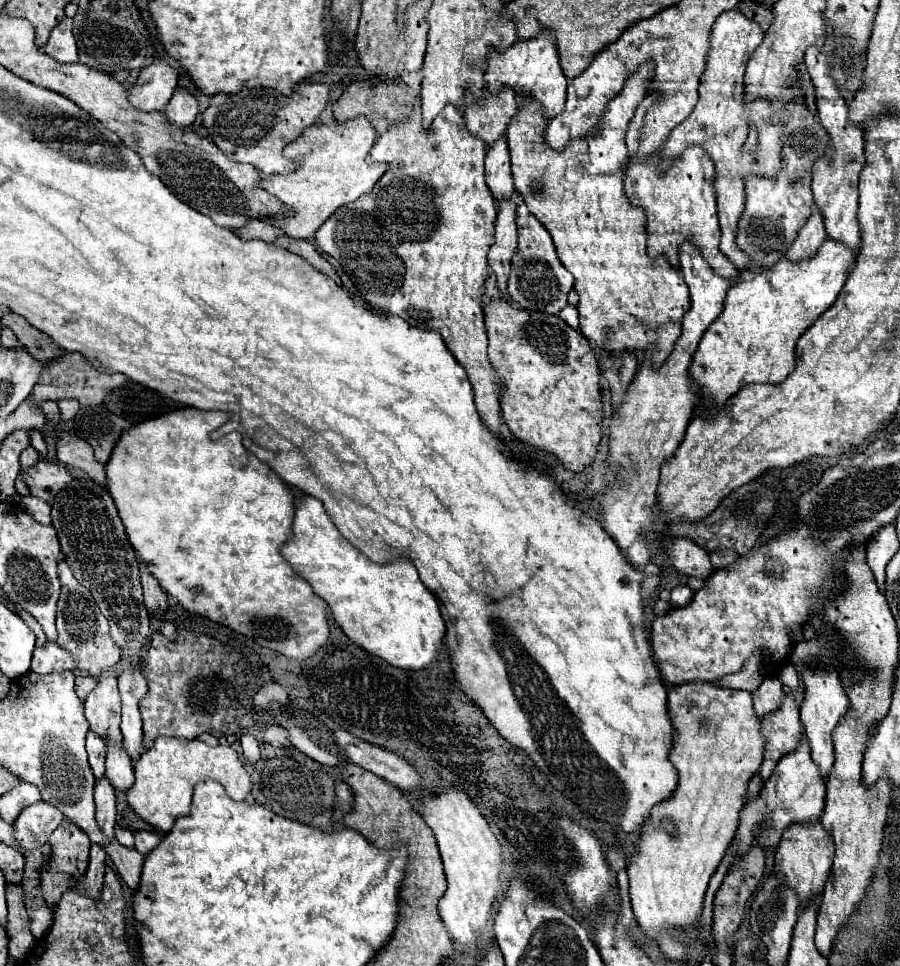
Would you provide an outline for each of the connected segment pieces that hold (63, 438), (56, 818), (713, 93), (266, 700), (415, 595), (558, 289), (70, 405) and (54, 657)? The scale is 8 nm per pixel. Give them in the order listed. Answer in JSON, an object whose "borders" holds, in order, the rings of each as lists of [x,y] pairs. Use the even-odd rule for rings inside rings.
{"borders":[[[[59,431],[57,459],[65,465],[73,465],[73,467],[83,469],[93,481],[97,481],[99,485],[105,487],[105,465],[95,461],[91,445],[87,445],[87,441],[79,439],[77,435],[71,435],[67,431]]],[[[35,803],[23,809],[23,813],[19,813],[19,817],[15,819],[15,839],[27,851],[37,849],[49,841],[51,833],[59,827],[61,821],[63,813],[59,813],[59,809],[47,803]]],[[[729,11],[715,21],[711,31],[711,47],[707,53],[707,65],[701,77],[699,87],[699,103],[695,105],[693,113],[679,123],[667,143],[661,149],[663,165],[661,169],[667,169],[671,165],[671,159],[681,157],[683,149],[691,145],[699,145],[713,161],[715,165],[715,189],[717,189],[717,213],[719,213],[719,225],[721,225],[721,253],[733,261],[743,273],[749,265],[749,257],[735,245],[735,229],[737,221],[745,207],[745,175],[761,175],[761,177],[775,177],[779,173],[779,155],[781,155],[781,139],[783,129],[771,125],[773,117],[773,105],[771,101],[757,99],[751,103],[745,103],[743,99],[743,75],[749,57],[753,51],[761,45],[763,31],[757,23],[749,21],[741,11]],[[749,121],[753,121],[759,127],[759,149],[753,155],[743,153],[743,143],[749,133]]],[[[267,683],[267,685],[259,687],[259,691],[253,695],[253,701],[257,707],[267,707],[273,701],[283,705],[283,703],[287,703],[287,693],[279,683]]],[[[297,493],[295,501],[293,535],[283,543],[281,555],[329,605],[333,617],[337,615],[343,633],[371,655],[399,669],[419,671],[433,663],[445,637],[443,617],[437,597],[421,583],[415,565],[407,559],[375,565],[339,533],[319,499]]],[[[519,201],[517,207],[517,229],[519,247],[511,261],[509,295],[519,307],[527,311],[543,311],[549,315],[557,315],[567,305],[567,293],[573,289],[573,275],[561,265],[547,229],[535,219],[535,215],[529,213],[523,201]]],[[[61,399],[57,403],[61,407],[61,421],[65,423],[67,419],[73,419],[79,411],[79,401],[73,401],[73,399]]],[[[47,643],[43,649],[33,651],[33,661],[31,661],[31,671],[33,673],[61,673],[61,671],[73,671],[73,659],[71,655],[61,649],[57,643]]]]}

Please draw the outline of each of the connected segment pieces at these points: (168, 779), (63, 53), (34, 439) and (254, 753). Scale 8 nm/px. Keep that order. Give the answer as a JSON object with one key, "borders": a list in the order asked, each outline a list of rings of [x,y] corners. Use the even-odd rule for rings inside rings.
{"borders":[[[[159,737],[157,743],[151,749],[143,751],[139,761],[135,761],[135,783],[127,791],[127,801],[143,821],[167,833],[171,831],[177,817],[189,815],[193,787],[201,781],[201,777],[209,777],[225,785],[229,797],[235,801],[243,801],[251,791],[251,777],[247,775],[241,757],[233,747],[209,747],[199,739],[189,741]]],[[[65,17],[51,31],[51,37],[49,37],[47,45],[43,47],[43,51],[59,63],[75,63],[77,61],[77,43],[71,33],[71,25],[73,25],[73,21],[69,17]]],[[[31,429],[31,431],[29,431],[29,443],[31,443],[31,447],[37,449],[41,455],[47,453],[47,445],[45,445],[45,441],[43,441],[43,437],[41,437],[41,433],[39,433],[37,429]]],[[[243,733],[239,737],[239,745],[241,745],[241,755],[247,763],[257,763],[261,759],[261,743],[253,735]]]]}

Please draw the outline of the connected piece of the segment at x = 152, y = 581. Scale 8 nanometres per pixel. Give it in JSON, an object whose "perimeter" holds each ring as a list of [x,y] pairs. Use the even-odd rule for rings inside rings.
{"perimeter":[[[141,563],[139,569],[141,569],[141,585],[143,585],[143,595],[145,595],[143,603],[145,603],[147,611],[153,617],[157,617],[159,613],[163,613],[167,609],[167,593],[163,593],[159,581],[147,571],[145,563]]]}

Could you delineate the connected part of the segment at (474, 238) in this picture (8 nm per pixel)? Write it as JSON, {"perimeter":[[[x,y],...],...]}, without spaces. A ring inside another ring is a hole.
{"perimeter":[[[417,101],[413,105],[413,117],[381,135],[367,157],[371,163],[387,163],[387,173],[383,173],[367,197],[359,197],[359,201],[339,207],[317,229],[315,243],[323,253],[341,263],[343,271],[349,275],[373,311],[397,315],[409,325],[441,333],[449,351],[469,375],[475,405],[483,423],[493,433],[499,433],[501,389],[495,383],[491,371],[493,367],[487,359],[487,331],[483,313],[483,285],[489,275],[487,253],[491,249],[497,217],[495,199],[491,197],[483,177],[485,153],[487,145],[467,131],[459,109],[447,105],[432,121],[429,131],[425,131],[421,125],[421,103]]]}

